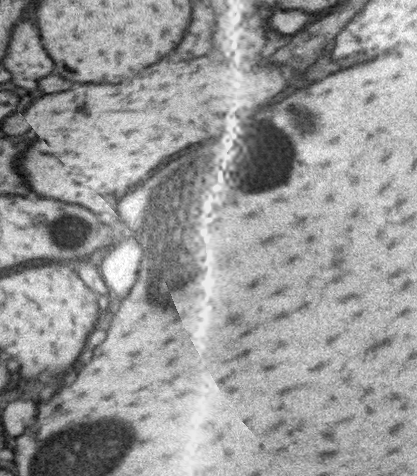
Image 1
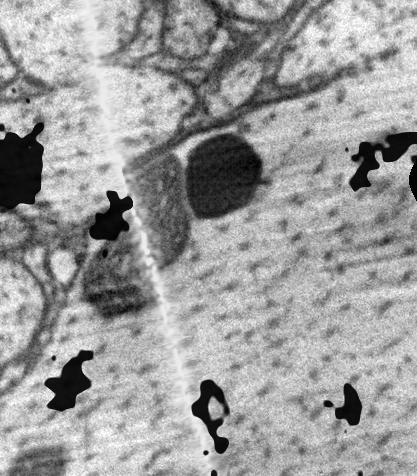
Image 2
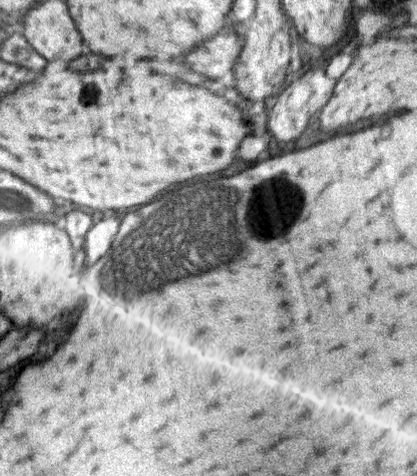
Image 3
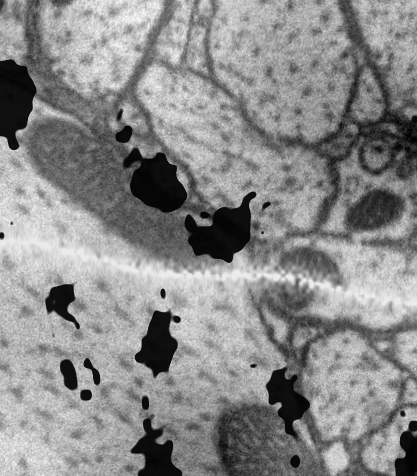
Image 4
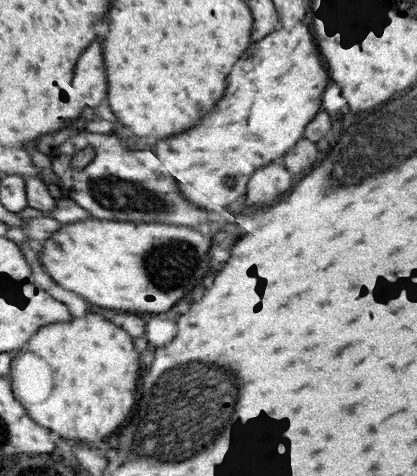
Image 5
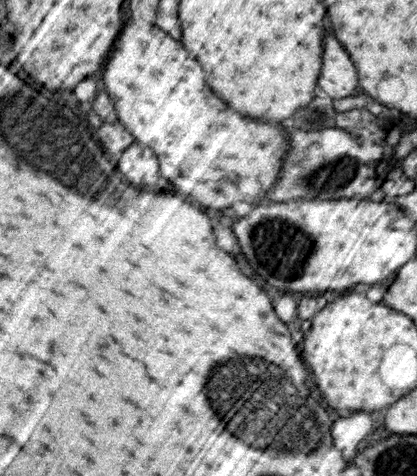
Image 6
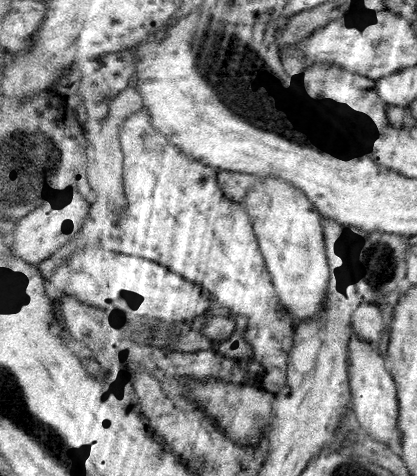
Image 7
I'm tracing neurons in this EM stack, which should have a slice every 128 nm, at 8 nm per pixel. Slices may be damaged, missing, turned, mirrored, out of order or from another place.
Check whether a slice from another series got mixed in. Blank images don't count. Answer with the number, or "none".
7

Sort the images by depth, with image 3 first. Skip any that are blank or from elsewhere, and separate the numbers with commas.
3, 2, 1, 4, 6, 5

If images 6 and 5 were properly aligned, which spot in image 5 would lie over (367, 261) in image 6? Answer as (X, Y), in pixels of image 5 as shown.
(66, 271)

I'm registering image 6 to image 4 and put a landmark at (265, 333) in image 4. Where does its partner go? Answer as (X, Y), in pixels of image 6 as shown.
(275, 302)

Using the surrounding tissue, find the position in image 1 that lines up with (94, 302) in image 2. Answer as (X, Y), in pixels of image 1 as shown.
(138, 313)

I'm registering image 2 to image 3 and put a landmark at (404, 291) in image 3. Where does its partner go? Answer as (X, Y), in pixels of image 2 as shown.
(364, 249)

